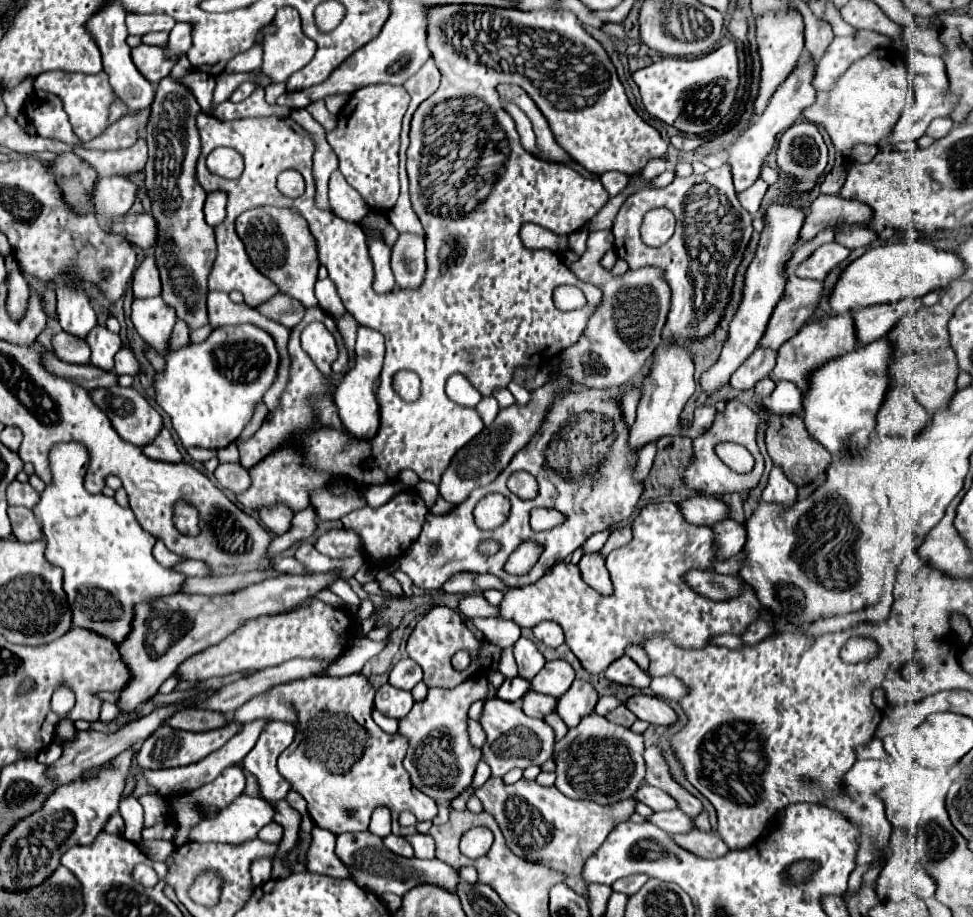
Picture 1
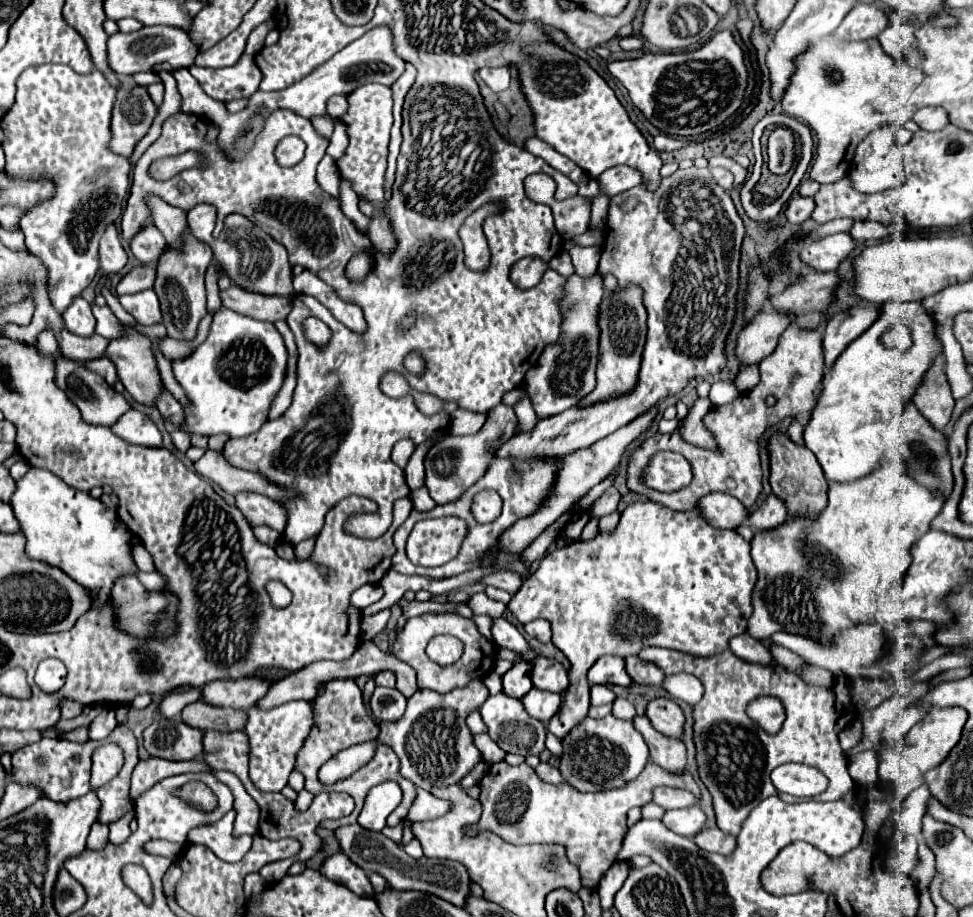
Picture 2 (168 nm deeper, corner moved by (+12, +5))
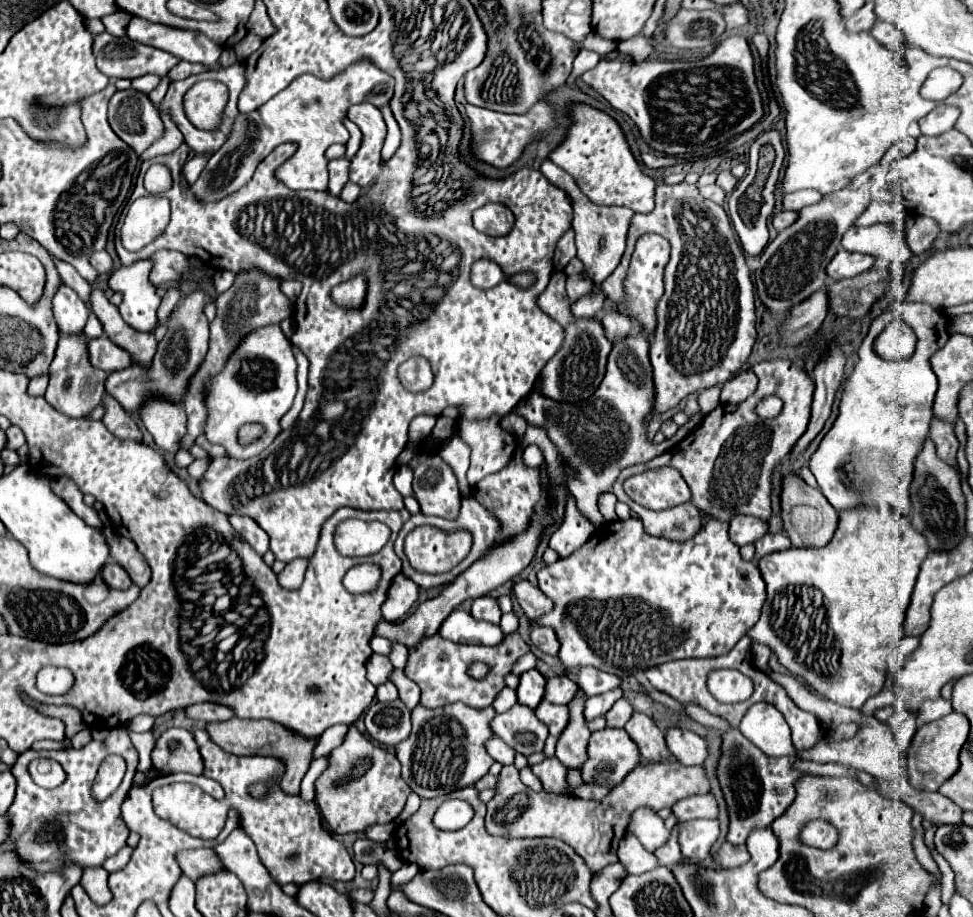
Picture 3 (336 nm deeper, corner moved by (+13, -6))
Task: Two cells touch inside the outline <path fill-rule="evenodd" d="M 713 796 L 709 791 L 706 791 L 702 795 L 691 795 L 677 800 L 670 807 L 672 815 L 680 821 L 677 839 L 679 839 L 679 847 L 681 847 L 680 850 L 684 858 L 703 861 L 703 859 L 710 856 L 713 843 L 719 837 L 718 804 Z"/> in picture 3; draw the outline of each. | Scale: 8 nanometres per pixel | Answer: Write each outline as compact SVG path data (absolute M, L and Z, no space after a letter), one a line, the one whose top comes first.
M709 791L702 795L691 795L681 800L677 800L671 806L672 815L678 821L691 821L695 819L718 819L718 804L714 795Z
M695 819L679 823L678 837L682 856L703 861L711 854L713 843L719 837L717 819Z

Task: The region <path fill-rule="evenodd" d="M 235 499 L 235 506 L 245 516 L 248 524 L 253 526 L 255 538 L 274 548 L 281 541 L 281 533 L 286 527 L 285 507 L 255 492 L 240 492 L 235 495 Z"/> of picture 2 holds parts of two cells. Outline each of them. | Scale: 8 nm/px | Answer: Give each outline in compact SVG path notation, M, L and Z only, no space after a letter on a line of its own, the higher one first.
M247 491L236 494L235 499L235 506L245 516L250 526L266 526L275 532L283 532L287 514L285 507L277 501L262 494Z
M255 526L253 527L253 533L263 544L270 545L272 548L281 541L281 533L275 532L266 526Z

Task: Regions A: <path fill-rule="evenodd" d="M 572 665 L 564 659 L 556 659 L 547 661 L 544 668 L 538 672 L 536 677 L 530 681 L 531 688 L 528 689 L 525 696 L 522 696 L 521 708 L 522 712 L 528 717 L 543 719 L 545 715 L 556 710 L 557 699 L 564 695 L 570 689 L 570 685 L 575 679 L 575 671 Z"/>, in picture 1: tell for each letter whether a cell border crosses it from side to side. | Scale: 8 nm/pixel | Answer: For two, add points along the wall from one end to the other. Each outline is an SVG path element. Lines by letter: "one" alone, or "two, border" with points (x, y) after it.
A: two, border (530, 688), (537, 692), (550, 694), (556, 699)

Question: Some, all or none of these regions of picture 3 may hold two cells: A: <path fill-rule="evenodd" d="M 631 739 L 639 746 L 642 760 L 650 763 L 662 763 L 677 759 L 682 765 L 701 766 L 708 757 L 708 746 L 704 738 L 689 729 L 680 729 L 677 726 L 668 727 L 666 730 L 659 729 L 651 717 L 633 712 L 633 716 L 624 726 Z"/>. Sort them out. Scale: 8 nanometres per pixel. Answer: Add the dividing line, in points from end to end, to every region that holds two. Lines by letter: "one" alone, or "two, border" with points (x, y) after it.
A: two, border (664, 730), (665, 744), (673, 757)

